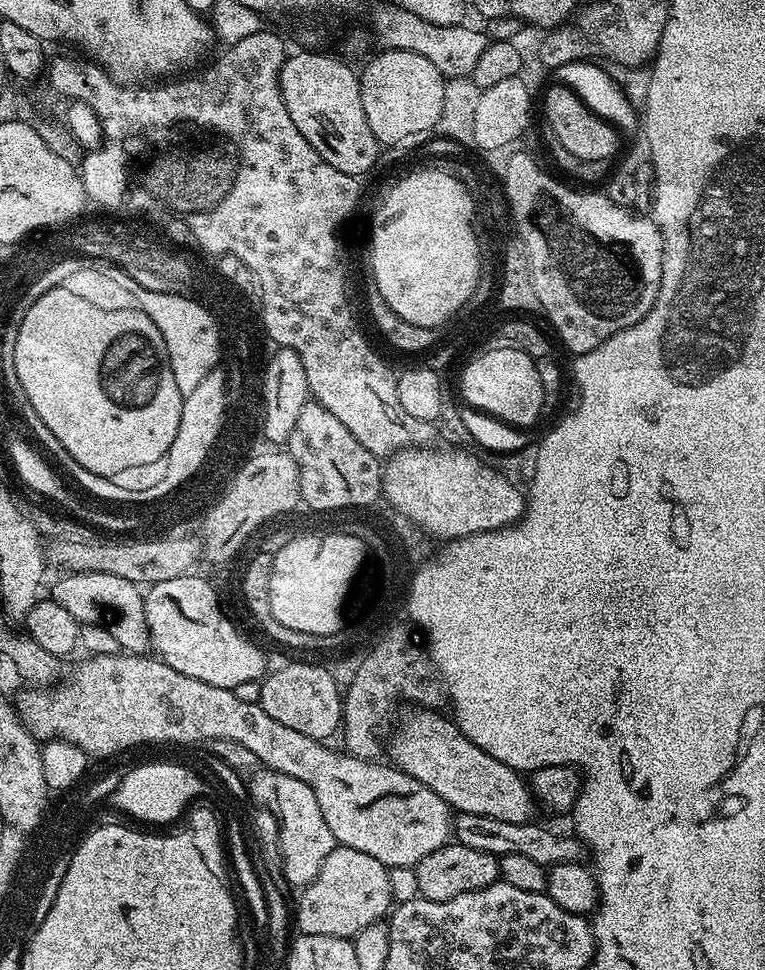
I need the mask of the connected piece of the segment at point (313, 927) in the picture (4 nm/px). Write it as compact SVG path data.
M337 846L333 848L330 854L326 854L326 862L322 862L322 870L318 870L318 876L314 878L312 884L307 884L299 893L300 901L295 901L294 904L294 924L298 929L299 935L309 936L310 934L322 934L323 936L337 936L343 940L349 939L358 935L362 930L366 930L366 926L371 924L381 923L389 915L390 909L393 907L394 901L390 894L390 878L388 877L389 868L382 862L378 862L378 858L370 858L370 854L362 854L362 850L354 850L353 848L346 848Z

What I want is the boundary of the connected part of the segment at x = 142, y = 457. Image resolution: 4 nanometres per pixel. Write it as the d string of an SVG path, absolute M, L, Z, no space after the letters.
M67 286L52 288L48 292L41 291L38 300L30 304L25 317L22 318L21 328L17 334L17 344L14 346L14 366L17 368L21 390L25 398L29 400L30 406L37 412L38 418L46 426L46 430L50 430L50 434L58 438L58 442L68 451L70 458L74 458L74 462L78 462L90 472L111 474L118 468L135 466L150 459L155 460L157 454L170 448L174 442L174 434L178 434L178 422L182 422L185 393L180 392L178 382L174 382L174 370L170 370L170 358L162 334L154 326L152 319L141 312L139 307L102 310L86 302L85 298L72 294Z

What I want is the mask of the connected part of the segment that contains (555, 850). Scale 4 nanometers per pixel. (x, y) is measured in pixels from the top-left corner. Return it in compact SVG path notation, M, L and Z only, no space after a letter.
M459 813L454 820L454 840L462 846L470 846L470 850L482 850L489 852L494 857L502 857L506 854L523 854L525 858L531 858L534 862L545 866L553 864L575 864L581 859L580 855L585 855L586 849L575 835L559 836L556 832L551 832L548 828L543 828L537 822L502 822L502 818L490 818L486 814L466 814Z

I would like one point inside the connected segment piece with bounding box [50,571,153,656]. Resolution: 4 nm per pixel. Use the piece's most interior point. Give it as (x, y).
(93, 597)

